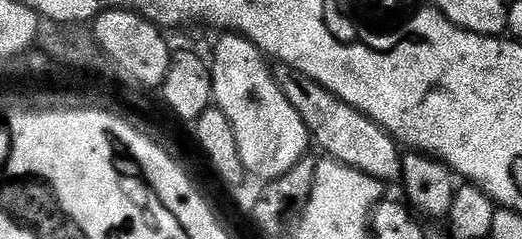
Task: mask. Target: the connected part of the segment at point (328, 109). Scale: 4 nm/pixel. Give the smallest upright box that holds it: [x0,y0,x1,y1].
[272,63,402,183]

